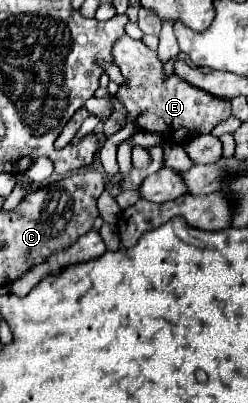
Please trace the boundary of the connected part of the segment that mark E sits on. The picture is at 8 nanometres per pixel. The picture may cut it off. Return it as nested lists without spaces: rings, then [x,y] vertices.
[[[125,34],[122,38],[116,41],[116,46],[112,50],[114,54],[114,62],[116,66],[122,70],[122,76],[128,80],[128,94],[116,94],[118,102],[124,106],[126,110],[126,120],[122,126],[126,124],[134,124],[138,130],[142,132],[152,132],[152,134],[160,134],[164,138],[164,144],[186,144],[188,140],[192,140],[194,136],[200,136],[200,134],[210,134],[212,128],[230,118],[232,112],[230,112],[230,100],[224,100],[224,98],[218,98],[206,90],[200,90],[192,84],[188,84],[186,80],[178,78],[176,74],[170,74],[166,76],[164,72],[164,64],[162,60],[158,58],[158,54],[154,50],[150,50],[142,40],[134,40]]]

